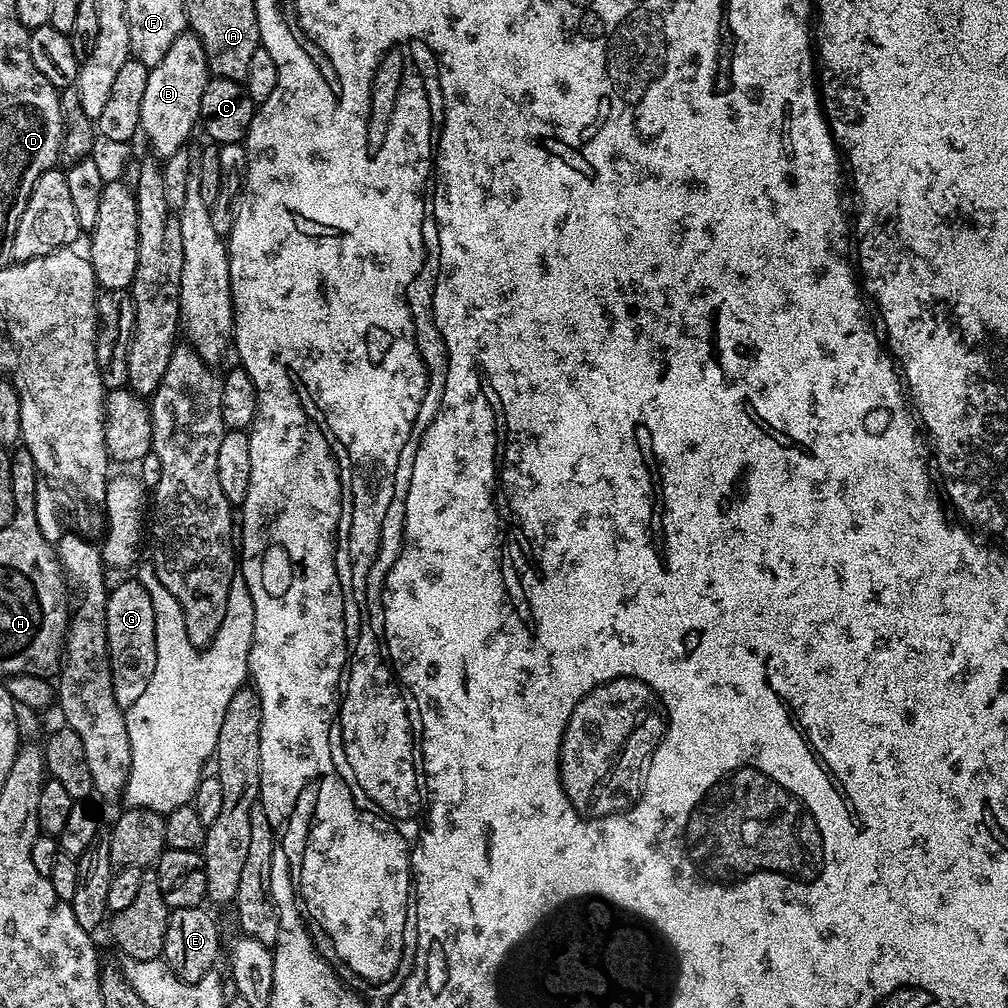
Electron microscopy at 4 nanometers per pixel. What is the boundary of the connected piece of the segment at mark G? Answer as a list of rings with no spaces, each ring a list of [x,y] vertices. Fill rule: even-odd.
[[[139,579],[124,580],[117,588],[113,587],[108,594],[106,602],[106,638],[108,639],[108,657],[110,658],[110,670],[112,671],[112,685],[114,686],[114,698],[118,706],[127,710],[138,702],[138,698],[146,690],[146,682],[150,682],[150,674],[154,674],[154,662],[156,661],[156,639],[154,638],[154,604],[150,594],[140,584]]]

